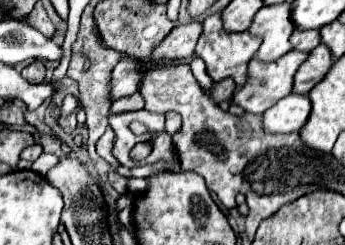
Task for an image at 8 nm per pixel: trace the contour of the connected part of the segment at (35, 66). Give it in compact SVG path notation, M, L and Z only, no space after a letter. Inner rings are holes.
M32 62L22 70L22 78L28 80L30 84L40 84L46 76L46 68L42 62Z

